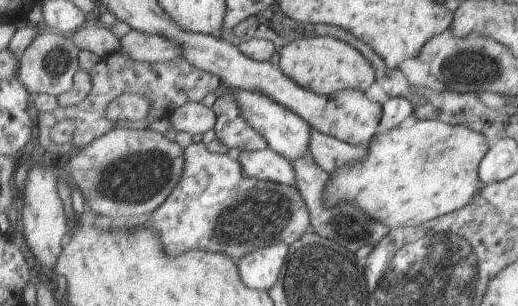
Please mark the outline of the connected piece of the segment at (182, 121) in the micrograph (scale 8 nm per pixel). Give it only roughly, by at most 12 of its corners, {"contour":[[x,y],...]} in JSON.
{"contour":[[201,102],[180,106],[169,118],[172,129],[204,135],[217,115]]}

